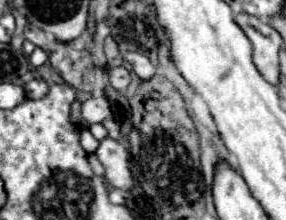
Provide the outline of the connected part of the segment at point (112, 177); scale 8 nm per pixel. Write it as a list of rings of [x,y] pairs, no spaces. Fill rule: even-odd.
[[[104,138],[96,150],[96,156],[106,170],[104,178],[108,184],[112,184],[114,188],[122,188],[122,190],[132,188],[130,154],[120,142],[116,142],[112,138]]]

